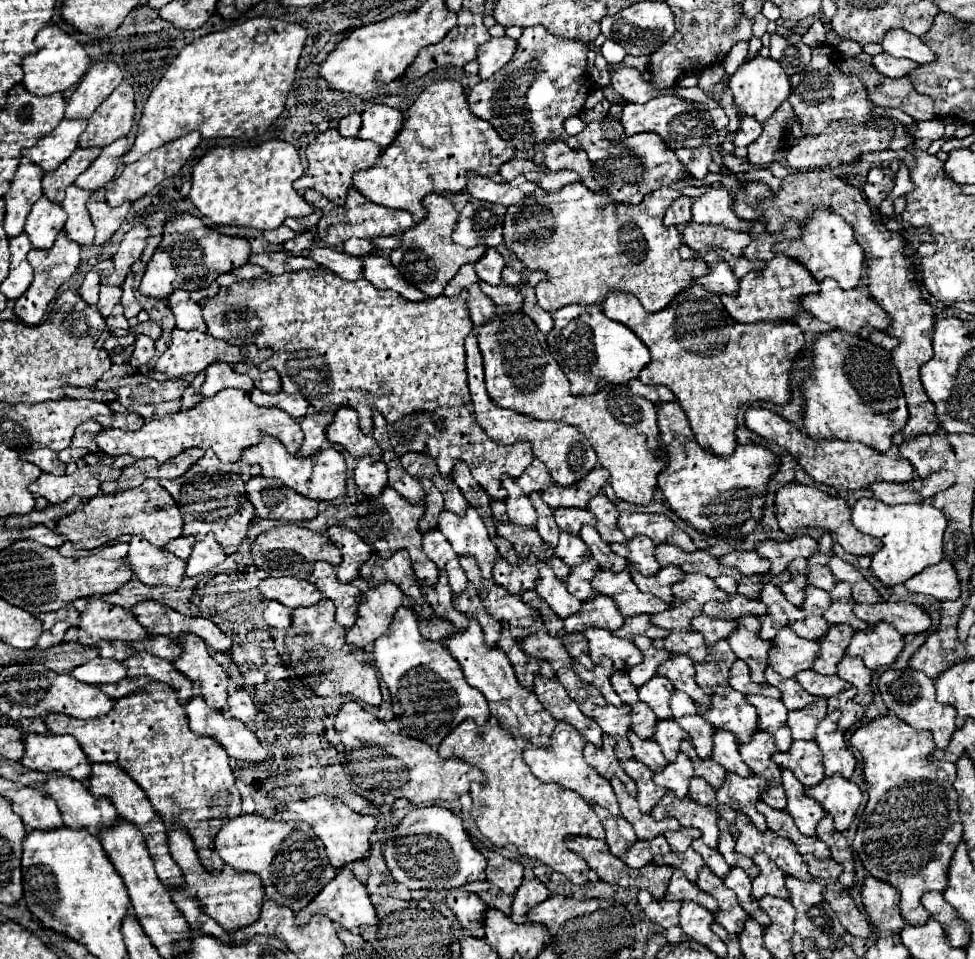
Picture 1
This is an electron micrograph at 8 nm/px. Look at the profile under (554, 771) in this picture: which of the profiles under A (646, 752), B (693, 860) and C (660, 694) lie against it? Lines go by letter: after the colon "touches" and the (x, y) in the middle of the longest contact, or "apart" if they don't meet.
A: apart
B: apart
C: apart

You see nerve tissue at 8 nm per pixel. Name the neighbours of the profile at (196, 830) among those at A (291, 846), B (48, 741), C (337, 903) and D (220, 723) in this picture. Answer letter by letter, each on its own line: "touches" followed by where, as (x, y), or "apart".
A: touches (215, 838)
B: touches (76, 742)
C: apart
D: touches (203, 735)

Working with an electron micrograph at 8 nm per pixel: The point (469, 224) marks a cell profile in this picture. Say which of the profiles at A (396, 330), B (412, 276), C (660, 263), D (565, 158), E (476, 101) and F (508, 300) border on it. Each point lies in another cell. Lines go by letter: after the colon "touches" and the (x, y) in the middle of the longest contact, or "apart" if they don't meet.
A: apart
B: touches (458, 243)
C: touches (502, 226)
D: apart
E: apart
F: apart

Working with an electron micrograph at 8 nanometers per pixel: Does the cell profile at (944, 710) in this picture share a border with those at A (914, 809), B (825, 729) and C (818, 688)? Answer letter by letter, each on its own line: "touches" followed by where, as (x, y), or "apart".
A: touches (915, 727)
B: apart
C: apart

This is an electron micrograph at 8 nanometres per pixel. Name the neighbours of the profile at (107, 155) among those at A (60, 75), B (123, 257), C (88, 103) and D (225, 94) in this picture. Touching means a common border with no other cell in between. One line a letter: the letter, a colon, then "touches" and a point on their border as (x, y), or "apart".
A: apart
B: apart
C: apart
D: touches (125, 153)

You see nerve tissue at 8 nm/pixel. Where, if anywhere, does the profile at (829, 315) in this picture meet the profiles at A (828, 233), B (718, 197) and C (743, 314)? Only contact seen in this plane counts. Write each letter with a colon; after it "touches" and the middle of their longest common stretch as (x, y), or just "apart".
A: touches (839, 284)
B: apart
C: touches (808, 295)

